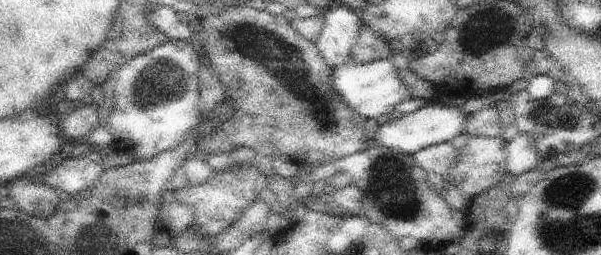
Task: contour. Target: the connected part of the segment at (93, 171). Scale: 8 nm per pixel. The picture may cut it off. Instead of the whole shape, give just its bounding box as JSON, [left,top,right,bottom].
[43,151,104,195]

